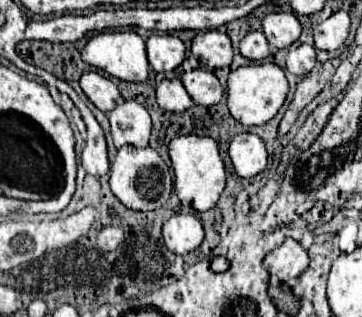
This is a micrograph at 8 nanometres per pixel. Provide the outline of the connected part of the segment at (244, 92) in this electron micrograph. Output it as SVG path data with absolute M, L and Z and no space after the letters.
M248 64L228 76L228 110L244 126L266 124L282 108L288 94L288 80L278 64Z

